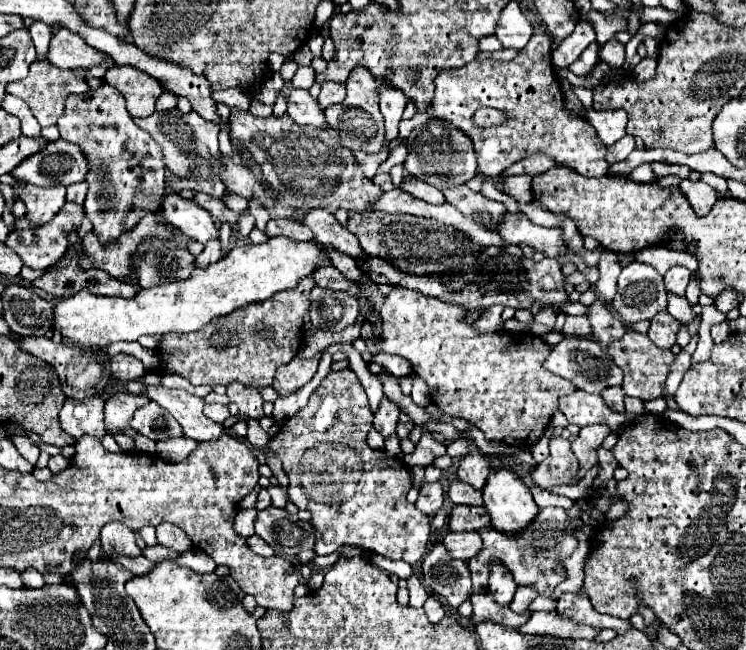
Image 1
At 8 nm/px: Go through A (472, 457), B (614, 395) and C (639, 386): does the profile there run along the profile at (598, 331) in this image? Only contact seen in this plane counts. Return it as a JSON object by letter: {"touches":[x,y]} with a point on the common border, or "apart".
{"A":"apart","B":"apart","C":{"touches":[618,339]}}

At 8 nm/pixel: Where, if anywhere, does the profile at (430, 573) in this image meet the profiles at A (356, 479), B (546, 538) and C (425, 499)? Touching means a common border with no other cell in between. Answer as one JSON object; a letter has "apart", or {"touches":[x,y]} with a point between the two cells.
{"A":{"touches":[424,555]},"B":{"touches":[470,576]},"C":"apart"}

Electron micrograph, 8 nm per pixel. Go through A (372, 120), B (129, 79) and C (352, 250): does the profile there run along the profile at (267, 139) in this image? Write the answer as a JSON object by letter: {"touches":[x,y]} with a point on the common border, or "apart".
{"A":{"touches":[339,138]},"B":"apart","C":{"touches":[318,208]}}

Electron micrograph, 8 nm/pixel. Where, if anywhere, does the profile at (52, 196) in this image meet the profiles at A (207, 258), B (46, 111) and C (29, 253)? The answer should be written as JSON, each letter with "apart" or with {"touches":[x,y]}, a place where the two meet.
{"A":"apart","B":"apart","C":{"touches":[53,216]}}

